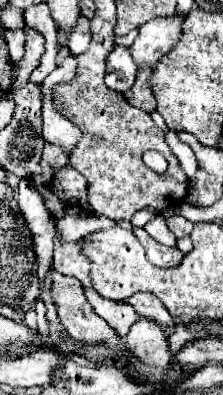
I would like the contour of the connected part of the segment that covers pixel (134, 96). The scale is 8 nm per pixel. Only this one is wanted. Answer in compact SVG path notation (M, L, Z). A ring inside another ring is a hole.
M145 66L145 68L139 68L137 72L137 78L135 78L135 84L125 92L125 98L131 106L147 112L147 114L153 114L157 110L157 100L153 96L153 86L151 86L151 76L153 76L155 68L153 66Z

